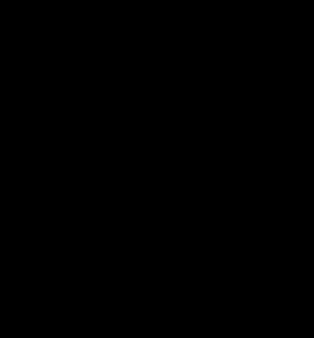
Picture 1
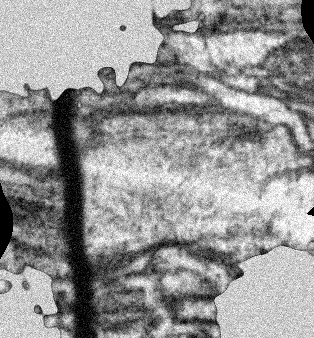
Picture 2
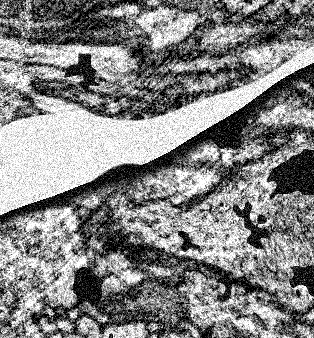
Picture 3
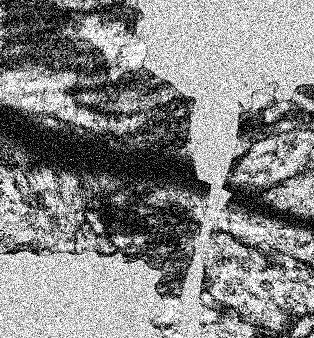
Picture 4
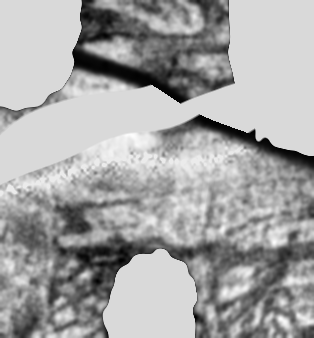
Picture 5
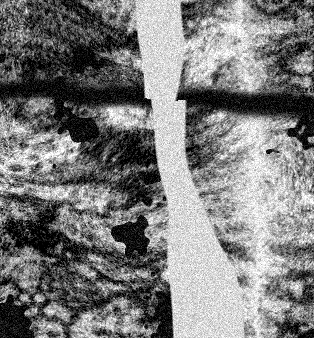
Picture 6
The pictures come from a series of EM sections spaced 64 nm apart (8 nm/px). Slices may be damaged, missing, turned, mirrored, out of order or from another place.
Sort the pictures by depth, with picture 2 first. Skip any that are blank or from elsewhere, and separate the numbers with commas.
2, 5, 6, 3, 4

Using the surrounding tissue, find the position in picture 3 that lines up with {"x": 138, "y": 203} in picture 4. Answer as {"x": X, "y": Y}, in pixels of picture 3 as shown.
{"x": 141, "y": 229}

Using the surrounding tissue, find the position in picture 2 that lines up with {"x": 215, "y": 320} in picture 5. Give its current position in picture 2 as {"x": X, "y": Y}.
{"x": 177, "y": 307}

